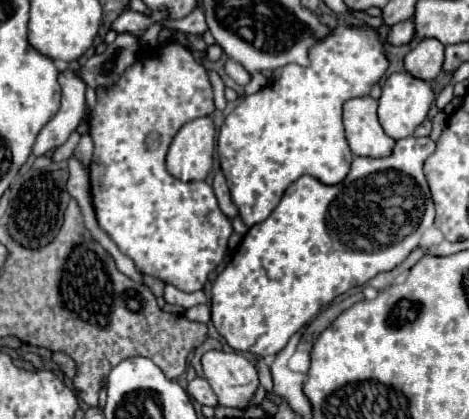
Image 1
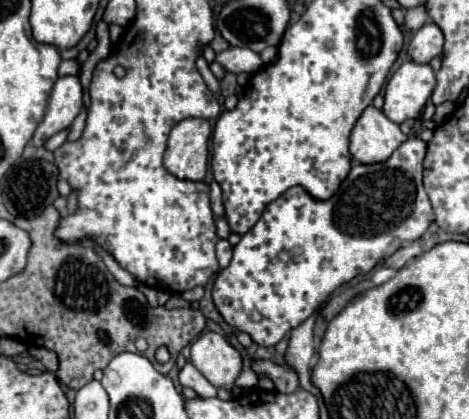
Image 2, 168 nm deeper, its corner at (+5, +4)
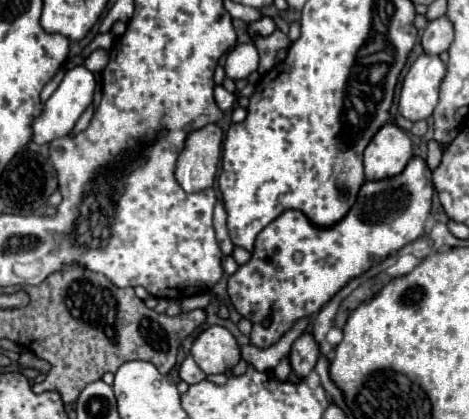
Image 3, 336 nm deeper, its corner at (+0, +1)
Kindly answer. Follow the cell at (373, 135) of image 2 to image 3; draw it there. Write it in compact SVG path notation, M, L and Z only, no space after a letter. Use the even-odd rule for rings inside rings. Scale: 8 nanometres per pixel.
M385 124L365 148L365 178L367 180L385 180L399 176L407 162L413 156L411 138L405 130Z

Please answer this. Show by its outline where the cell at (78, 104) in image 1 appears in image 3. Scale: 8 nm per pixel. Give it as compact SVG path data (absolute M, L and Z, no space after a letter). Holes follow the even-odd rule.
M83 64L67 70L61 84L59 84L59 88L45 102L41 116L35 118L35 122L33 122L33 142L47 144L53 138L67 136L73 130L79 116L85 112L85 108L93 102L93 92L95 92L95 76L93 76L93 72L89 72Z

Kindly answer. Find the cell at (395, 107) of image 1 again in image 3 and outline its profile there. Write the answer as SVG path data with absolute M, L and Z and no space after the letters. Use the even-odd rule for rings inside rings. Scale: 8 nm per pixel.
M421 54L413 66L409 68L401 98L399 98L399 114L411 122L427 120L437 102L439 102L439 86L445 78L445 64L435 54Z

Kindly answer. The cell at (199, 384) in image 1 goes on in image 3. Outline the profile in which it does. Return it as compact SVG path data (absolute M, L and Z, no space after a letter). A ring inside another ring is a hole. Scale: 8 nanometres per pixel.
M187 356L187 358L183 360L183 364L181 364L181 368L179 368L179 376L181 376L181 380L185 380L187 384L197 384L197 382L201 382L201 380L207 378L207 374L195 364L195 360L193 360L191 356Z

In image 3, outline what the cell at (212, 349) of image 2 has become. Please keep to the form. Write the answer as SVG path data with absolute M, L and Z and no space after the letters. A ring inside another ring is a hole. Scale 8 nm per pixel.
M219 324L209 326L195 338L191 356L205 374L221 374L227 368L233 368L241 358L237 340L225 326Z

